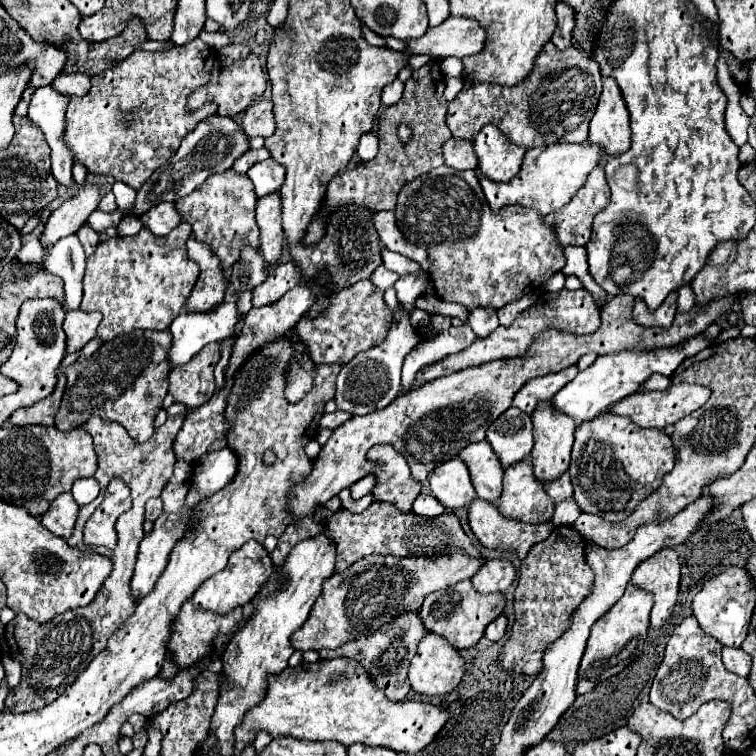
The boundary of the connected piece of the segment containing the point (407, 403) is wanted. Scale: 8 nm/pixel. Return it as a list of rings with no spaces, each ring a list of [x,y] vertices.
[[[622,294],[614,296],[600,308],[602,324],[598,332],[590,336],[574,336],[564,332],[544,332],[532,346],[528,356],[512,358],[512,360],[492,360],[478,368],[466,368],[462,372],[436,378],[432,382],[422,384],[420,388],[410,390],[408,394],[400,394],[392,404],[382,410],[370,412],[366,416],[352,416],[346,424],[338,426],[330,440],[322,446],[320,454],[312,460],[310,474],[292,486],[288,494],[288,514],[292,524],[298,524],[302,518],[312,516],[314,510],[336,496],[340,490],[350,488],[360,478],[368,476],[374,470],[374,464],[368,460],[368,450],[376,444],[390,444],[396,452],[400,452],[412,476],[418,482],[424,482],[428,474],[442,462],[458,456],[466,444],[478,442],[484,438],[486,428],[512,404],[514,394],[522,384],[532,378],[546,376],[552,372],[560,372],[580,360],[580,356],[594,352],[598,356],[614,354],[620,350],[652,350],[652,348],[668,348],[676,346],[686,338],[692,338],[708,328],[716,318],[730,312],[734,300],[724,300],[722,304],[710,304],[706,308],[692,308],[692,312],[676,314],[674,324],[668,330],[660,328],[642,328],[632,320],[634,296]]]

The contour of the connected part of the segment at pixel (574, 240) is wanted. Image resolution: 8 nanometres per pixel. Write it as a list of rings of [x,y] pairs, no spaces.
[[[598,166],[574,198],[558,212],[546,214],[544,222],[554,226],[554,234],[562,248],[570,244],[586,246],[592,236],[592,220],[608,202],[610,190],[604,178],[604,166]]]

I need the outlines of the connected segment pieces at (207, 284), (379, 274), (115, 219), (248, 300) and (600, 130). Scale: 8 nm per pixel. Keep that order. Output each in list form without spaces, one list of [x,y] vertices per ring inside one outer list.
[[[188,240],[188,256],[200,266],[200,276],[190,292],[184,310],[186,312],[214,312],[214,308],[224,300],[226,280],[218,266],[218,258],[206,248],[206,244],[198,244],[198,240]]]
[[[378,266],[378,268],[374,270],[374,274],[370,276],[370,280],[372,280],[380,290],[388,290],[388,288],[398,280],[398,274],[386,270],[384,266]]]
[[[96,210],[96,212],[90,214],[88,224],[90,224],[96,232],[102,232],[102,230],[106,230],[106,228],[110,228],[110,226],[118,226],[118,222],[122,220],[122,216],[124,216],[124,214],[122,214],[120,210],[114,210],[114,212],[110,212],[110,214]]]
[[[252,290],[248,292],[242,292],[242,294],[236,294],[236,310],[242,312],[242,316],[252,308]]]
[[[604,78],[604,90],[590,120],[588,142],[602,144],[606,156],[622,154],[630,146],[630,114],[614,78]]]

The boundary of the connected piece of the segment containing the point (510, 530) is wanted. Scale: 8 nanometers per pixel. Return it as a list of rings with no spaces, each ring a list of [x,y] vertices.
[[[476,498],[470,504],[468,522],[470,522],[470,528],[472,528],[474,536],[480,540],[480,544],[484,548],[500,552],[500,554],[514,554],[518,558],[526,556],[526,552],[534,544],[546,540],[546,536],[550,536],[550,532],[554,530],[554,524],[550,524],[550,522],[546,522],[546,524],[522,524],[518,520],[504,518],[500,512],[496,512],[496,506],[492,502],[486,502],[486,500],[480,500],[480,498]]]

